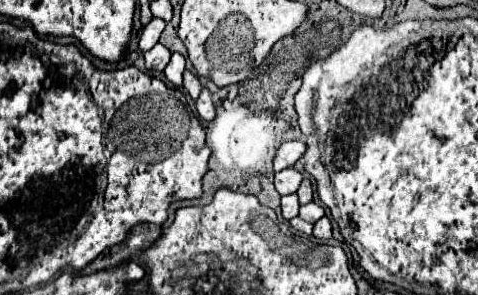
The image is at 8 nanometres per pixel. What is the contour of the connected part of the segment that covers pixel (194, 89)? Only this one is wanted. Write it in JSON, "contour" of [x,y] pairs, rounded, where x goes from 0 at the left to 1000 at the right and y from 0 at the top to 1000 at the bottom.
{"contour":[[[389,237],[389,244],[385,244],[385,298],[389,298],[389,305],[393,305],[393,319],[402,325],[402,339],[410,339],[410,332],[414,332],[414,319],[418,319],[418,305],[423,305],[423,285],[418,285],[414,258],[410,258],[410,251],[402,251],[397,237]]]}

